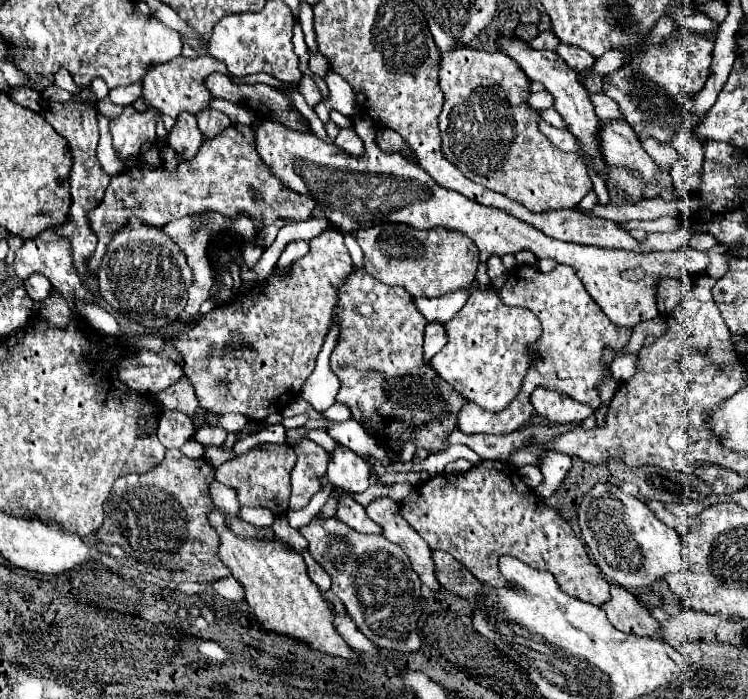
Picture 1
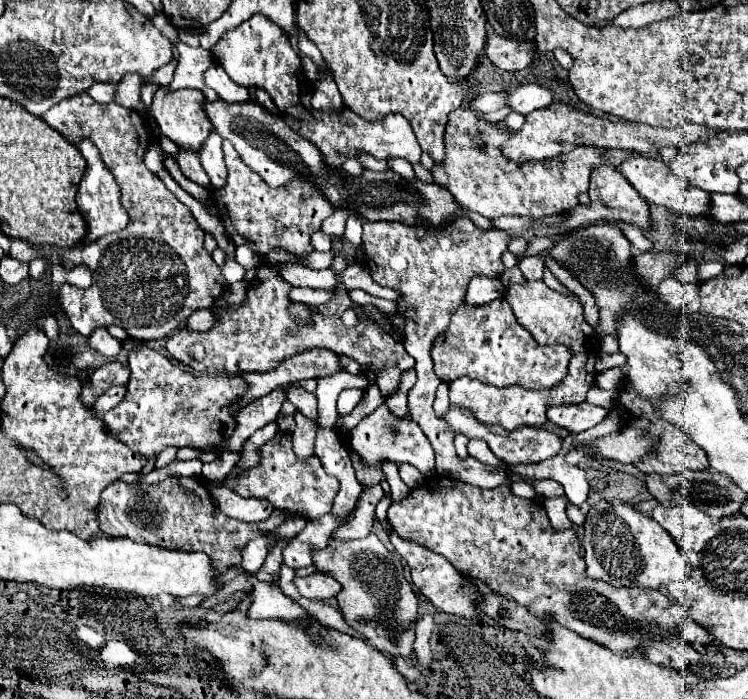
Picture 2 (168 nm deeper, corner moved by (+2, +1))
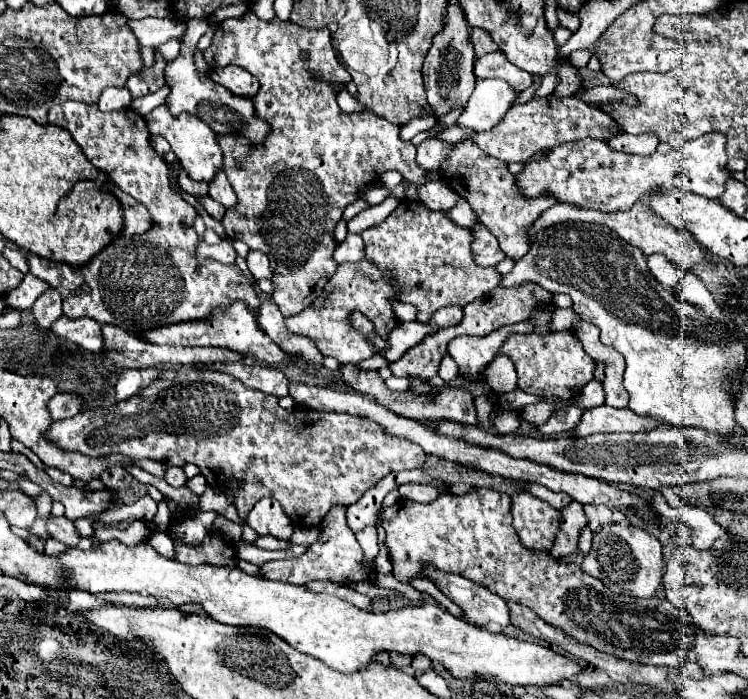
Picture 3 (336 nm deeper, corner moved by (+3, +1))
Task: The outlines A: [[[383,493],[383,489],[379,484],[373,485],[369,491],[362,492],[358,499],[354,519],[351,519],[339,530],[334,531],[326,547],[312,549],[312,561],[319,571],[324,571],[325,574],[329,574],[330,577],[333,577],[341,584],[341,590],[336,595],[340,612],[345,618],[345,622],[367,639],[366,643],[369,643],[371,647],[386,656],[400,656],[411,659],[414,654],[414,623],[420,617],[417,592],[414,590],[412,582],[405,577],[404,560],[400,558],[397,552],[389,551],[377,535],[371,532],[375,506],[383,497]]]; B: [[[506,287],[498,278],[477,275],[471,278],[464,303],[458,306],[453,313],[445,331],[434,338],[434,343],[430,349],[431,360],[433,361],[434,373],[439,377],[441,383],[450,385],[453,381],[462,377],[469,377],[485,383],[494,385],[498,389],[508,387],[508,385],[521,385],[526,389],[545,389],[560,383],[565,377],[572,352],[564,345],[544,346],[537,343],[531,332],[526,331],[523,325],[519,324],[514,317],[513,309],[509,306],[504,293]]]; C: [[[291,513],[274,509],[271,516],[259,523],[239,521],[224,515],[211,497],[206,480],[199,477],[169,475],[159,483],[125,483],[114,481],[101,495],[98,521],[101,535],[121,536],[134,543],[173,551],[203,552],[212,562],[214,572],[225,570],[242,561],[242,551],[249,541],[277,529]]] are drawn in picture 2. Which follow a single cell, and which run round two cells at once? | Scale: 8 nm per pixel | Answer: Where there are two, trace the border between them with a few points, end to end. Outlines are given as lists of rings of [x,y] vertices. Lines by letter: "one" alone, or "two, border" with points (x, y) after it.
A: two, border (371, 532), (364, 537), (351, 539), (332, 538)
B: two, border (503, 298), (497, 298), (478, 305), (464, 303)
C: one

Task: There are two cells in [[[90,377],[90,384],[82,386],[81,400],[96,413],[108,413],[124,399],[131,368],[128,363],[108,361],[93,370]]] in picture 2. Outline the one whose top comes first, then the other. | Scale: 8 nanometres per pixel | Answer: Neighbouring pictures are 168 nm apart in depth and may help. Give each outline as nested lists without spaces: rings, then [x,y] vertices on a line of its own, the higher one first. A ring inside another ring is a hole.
[[[108,361],[93,370],[90,377],[90,384],[82,386],[81,400],[83,400],[86,407],[93,408],[97,397],[110,389],[111,386],[126,386],[129,383],[131,368],[128,363]]]
[[[111,386],[102,395],[97,397],[93,404],[94,412],[96,413],[108,413],[109,410],[116,407],[116,405],[124,399],[126,393],[126,386]]]

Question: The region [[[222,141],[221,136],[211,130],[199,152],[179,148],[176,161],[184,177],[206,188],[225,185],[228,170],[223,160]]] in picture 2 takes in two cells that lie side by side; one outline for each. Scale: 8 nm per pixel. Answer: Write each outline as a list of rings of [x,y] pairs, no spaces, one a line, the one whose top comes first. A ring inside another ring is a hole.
[[[214,130],[209,132],[206,141],[203,142],[201,150],[198,152],[198,157],[207,172],[210,180],[210,186],[215,189],[225,185],[228,170],[224,159],[224,154],[221,149],[223,139]]]
[[[179,148],[179,156],[176,161],[185,178],[202,185],[202,187],[210,187],[209,176],[203,166],[201,166],[198,152]]]

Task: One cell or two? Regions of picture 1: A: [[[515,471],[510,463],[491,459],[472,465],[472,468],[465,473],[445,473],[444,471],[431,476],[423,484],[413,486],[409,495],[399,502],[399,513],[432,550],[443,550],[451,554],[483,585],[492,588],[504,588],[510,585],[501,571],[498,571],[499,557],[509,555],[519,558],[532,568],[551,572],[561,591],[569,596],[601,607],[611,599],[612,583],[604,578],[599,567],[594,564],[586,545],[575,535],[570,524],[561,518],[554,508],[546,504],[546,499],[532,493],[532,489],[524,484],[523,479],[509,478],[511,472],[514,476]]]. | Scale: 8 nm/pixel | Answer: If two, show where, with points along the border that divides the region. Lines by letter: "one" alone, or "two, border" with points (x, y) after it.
A: one

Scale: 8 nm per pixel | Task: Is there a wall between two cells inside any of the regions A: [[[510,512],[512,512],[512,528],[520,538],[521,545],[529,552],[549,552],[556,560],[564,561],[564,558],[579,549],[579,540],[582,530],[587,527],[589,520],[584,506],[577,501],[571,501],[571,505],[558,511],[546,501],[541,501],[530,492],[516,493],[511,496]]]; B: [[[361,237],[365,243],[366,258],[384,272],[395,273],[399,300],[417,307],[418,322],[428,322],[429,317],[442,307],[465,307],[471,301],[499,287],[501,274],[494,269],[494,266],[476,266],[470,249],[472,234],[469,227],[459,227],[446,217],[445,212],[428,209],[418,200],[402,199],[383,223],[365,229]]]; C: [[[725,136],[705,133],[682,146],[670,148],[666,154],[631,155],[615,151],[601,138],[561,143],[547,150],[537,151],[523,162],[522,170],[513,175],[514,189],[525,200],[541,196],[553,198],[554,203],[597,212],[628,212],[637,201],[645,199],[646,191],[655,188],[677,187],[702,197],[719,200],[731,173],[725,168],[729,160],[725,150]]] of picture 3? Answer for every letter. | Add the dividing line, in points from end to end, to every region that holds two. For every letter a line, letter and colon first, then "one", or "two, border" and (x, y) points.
A: two, border (561, 511), (562, 519), (549, 552)
B: one
C: one

